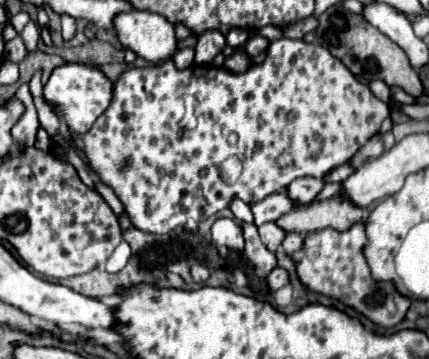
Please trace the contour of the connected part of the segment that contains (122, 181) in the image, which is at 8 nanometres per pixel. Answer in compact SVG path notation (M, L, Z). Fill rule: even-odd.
M278 39L274 43L270 43L270 49L268 49L268 55L262 63L258 65L252 65L246 73L230 73L228 69L218 69L218 67L212 67L212 65L192 65L184 71L178 71L174 67L174 63L168 59L164 63L158 63L158 65L152 65L152 67L144 67L144 69L130 69L126 71L124 75L120 75L114 83L114 99L110 103L110 107L96 119L94 127L82 135L82 149L86 153L86 157L90 159L90 165L92 169L98 173L100 181L108 187L114 189L114 193L118 195L118 199L122 201L126 213L130 215L130 221L134 223L134 227L142 229L142 231L148 231L148 233L168 233L172 231L174 227L178 225L184 225L188 219L206 219L206 217L212 217L216 211L228 207L228 203L234 199L234 197L240 197L242 201L246 203L254 203L254 201L260 201L264 199L266 195L270 193L284 193L286 191L286 185L290 181L294 181L296 177L302 177L302 175L310 175L310 177L316 177L316 179L322 179L322 175L326 171L330 171L332 167L336 165L342 165L342 163L348 163L354 153L374 135L378 133L380 129L380 123L390 115L390 107L380 101L378 97L374 97L374 93L368 89L368 85L360 83L352 73L348 73L348 69L344 69L344 65L340 65L340 61L336 61L336 57L332 57L328 53L328 49L324 49L322 45L316 45L316 43L304 43L304 41L296 41L296 39ZM184 95L194 95L198 105L196 105L196 119L198 119L198 125L194 129L182 129L180 127L180 121L184 117ZM230 155L236 155L238 159L242 159L242 175L238 177L238 181L234 185L228 185L222 181L220 173L218 173L218 165L230 157Z

